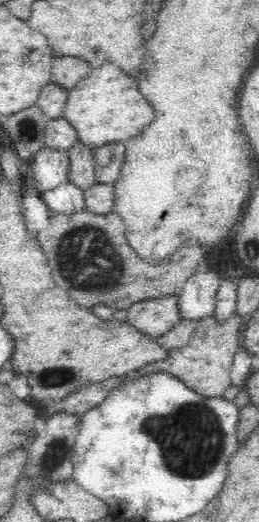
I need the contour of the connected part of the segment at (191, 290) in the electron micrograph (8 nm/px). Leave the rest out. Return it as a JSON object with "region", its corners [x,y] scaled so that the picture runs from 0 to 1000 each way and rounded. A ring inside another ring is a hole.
{"region":[[[822,513],[753,519],[687,569],[699,611],[776,613],[822,603],[849,542],[846,521]]]}

